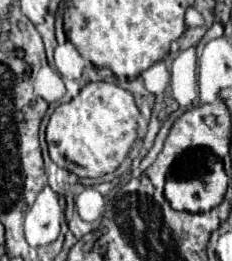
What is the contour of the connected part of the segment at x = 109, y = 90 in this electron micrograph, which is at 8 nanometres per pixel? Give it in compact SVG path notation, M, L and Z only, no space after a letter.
M89 82L73 100L55 108L47 124L51 160L79 178L99 178L121 166L137 138L137 116L133 94L117 84Z

